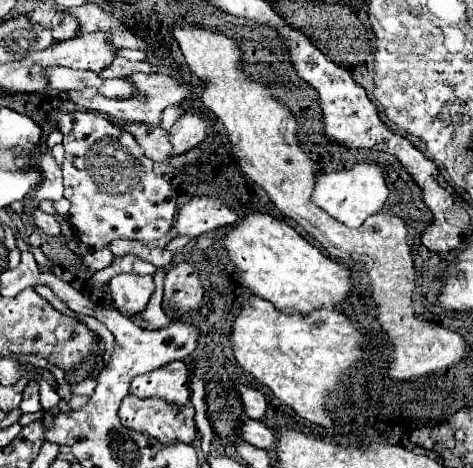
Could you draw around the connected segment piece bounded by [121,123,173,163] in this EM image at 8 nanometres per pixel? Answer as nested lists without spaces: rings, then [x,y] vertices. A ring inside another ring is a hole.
[[[127,123],[123,125],[121,129],[129,131],[137,141],[139,145],[143,147],[145,155],[151,157],[153,161],[171,161],[171,155],[173,155],[173,145],[169,141],[169,131],[161,129],[161,127],[153,127],[153,125],[133,125],[133,123]]]

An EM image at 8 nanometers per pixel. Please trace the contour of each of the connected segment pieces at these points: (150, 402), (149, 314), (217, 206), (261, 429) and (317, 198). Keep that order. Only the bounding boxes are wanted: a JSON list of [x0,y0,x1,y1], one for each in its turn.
[[119,395,197,445],[139,267,171,329],[171,197,239,237],[241,421,275,451],[311,163,389,227]]

